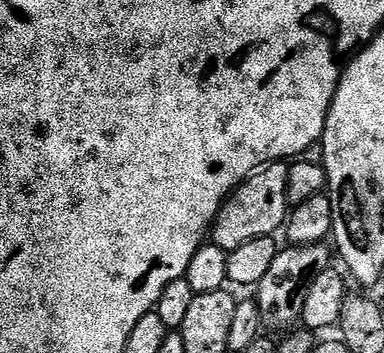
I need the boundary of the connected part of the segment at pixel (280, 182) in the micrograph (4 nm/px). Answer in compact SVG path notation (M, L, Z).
M284 161L265 163L259 171L255 171L243 183L239 183L220 206L220 212L212 222L210 242L230 252L238 249L238 245L246 245L246 241L251 239L275 236L283 228L290 210L286 193L288 169L289 164Z

